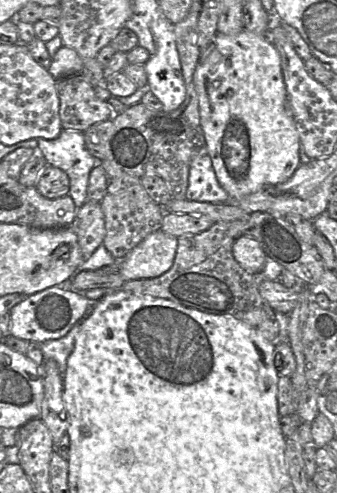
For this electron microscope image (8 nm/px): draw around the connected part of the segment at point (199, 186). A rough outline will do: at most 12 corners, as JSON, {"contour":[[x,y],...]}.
{"contour":[[208,154],[192,160],[185,199],[231,203]]}

